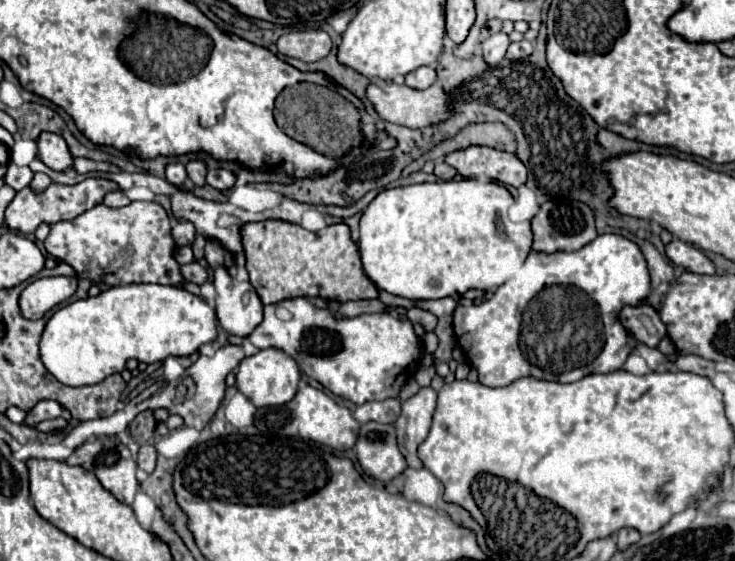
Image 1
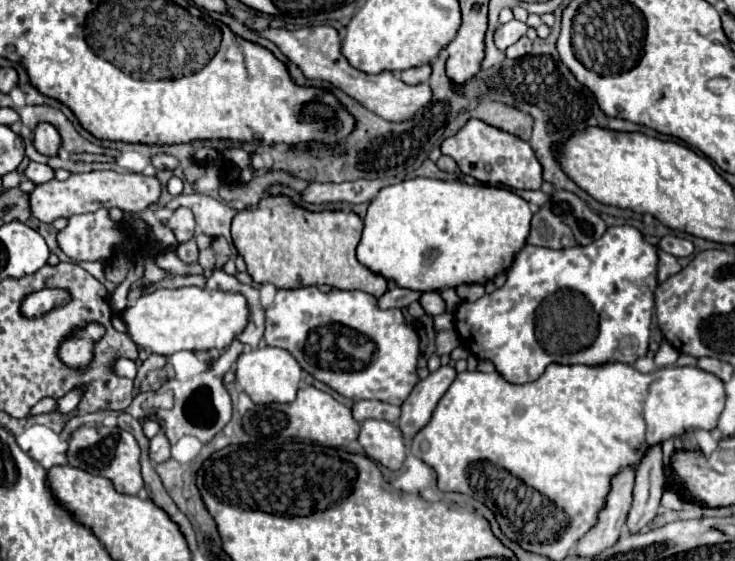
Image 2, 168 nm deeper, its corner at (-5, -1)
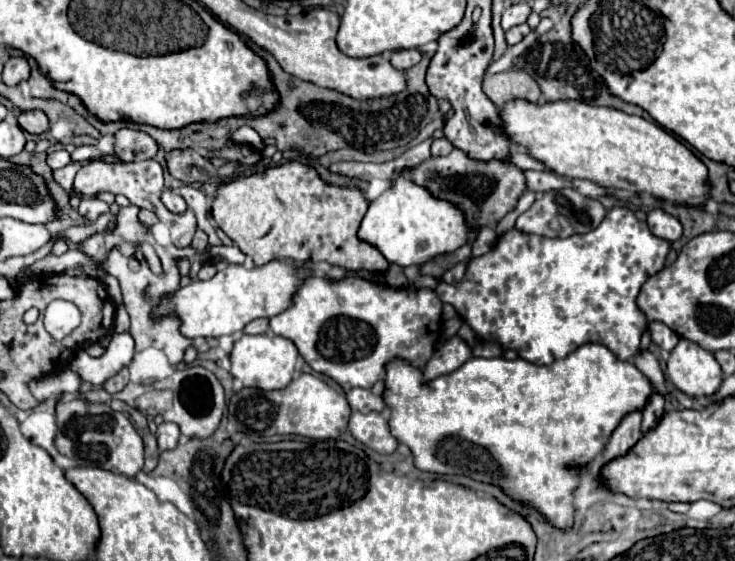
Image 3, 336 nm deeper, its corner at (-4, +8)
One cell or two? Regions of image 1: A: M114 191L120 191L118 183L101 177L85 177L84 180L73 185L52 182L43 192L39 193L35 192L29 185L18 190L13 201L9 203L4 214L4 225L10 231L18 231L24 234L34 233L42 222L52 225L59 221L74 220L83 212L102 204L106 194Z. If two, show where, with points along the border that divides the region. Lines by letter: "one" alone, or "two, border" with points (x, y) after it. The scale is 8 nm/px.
A: one

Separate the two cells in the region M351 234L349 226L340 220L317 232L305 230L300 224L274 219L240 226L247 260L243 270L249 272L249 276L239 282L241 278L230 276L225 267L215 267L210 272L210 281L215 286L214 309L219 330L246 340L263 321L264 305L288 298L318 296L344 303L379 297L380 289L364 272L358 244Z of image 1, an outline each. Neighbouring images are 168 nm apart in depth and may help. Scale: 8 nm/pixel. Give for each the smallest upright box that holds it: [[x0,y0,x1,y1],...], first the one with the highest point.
[[240,220,380,305],[210,267,264,340]]

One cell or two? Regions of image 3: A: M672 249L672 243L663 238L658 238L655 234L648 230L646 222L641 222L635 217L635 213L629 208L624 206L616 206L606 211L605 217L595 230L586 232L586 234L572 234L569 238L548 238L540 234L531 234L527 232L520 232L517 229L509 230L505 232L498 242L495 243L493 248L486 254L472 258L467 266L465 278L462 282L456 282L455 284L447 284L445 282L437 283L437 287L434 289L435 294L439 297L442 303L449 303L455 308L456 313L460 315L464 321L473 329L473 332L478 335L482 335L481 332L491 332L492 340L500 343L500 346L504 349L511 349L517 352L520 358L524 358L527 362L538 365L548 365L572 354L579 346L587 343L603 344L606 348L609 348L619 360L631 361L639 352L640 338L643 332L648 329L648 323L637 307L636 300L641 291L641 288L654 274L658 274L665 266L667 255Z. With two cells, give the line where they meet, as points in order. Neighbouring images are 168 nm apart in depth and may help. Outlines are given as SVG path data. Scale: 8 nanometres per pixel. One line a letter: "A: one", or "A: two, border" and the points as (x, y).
A: one

